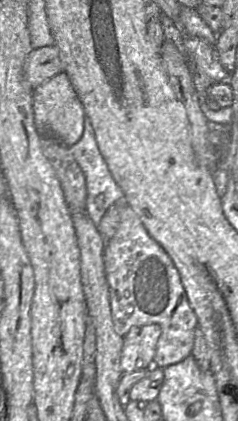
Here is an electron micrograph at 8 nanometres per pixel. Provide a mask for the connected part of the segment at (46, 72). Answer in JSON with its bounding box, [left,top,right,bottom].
[23,45,64,88]

